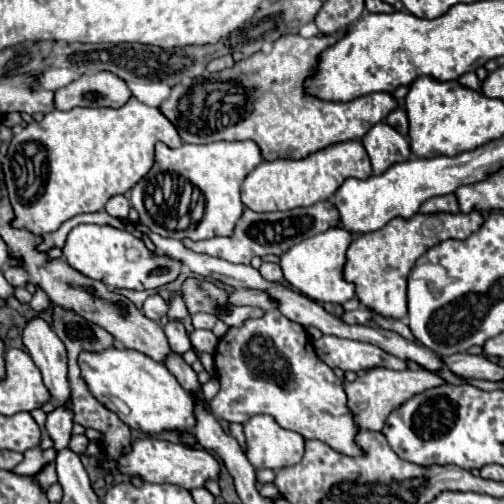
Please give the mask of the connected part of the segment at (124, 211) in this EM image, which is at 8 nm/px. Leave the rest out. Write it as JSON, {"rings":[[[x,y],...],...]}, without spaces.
{"rings":[[[124,195],[110,197],[110,201],[106,205],[106,213],[110,213],[112,217],[118,217],[118,219],[126,219],[130,213],[130,201]]]}

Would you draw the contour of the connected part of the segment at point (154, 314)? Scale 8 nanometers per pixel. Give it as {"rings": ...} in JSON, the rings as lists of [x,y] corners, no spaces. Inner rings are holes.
{"rings":[[[152,295],[144,301],[144,315],[152,321],[160,321],[160,317],[164,317],[168,313],[168,305],[160,295]]]}

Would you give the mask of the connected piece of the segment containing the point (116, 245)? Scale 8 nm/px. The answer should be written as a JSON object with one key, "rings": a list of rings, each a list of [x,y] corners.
{"rings":[[[78,225],[70,231],[66,245],[62,249],[66,261],[80,271],[82,275],[102,281],[104,285],[112,289],[132,289],[132,291],[144,291],[144,289],[158,289],[162,285],[168,285],[178,279],[182,263],[164,255],[150,251],[142,239],[134,237],[128,231],[120,231],[114,227],[102,227],[102,225]]]}

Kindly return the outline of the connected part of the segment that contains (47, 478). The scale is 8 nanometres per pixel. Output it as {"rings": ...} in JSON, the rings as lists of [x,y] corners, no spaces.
{"rings":[[[52,463],[52,465],[46,465],[46,467],[36,475],[36,479],[40,481],[42,489],[46,491],[46,489],[48,489],[52,483],[56,483],[56,479],[58,479],[58,477],[56,477],[56,465],[54,465],[54,463]]]}

